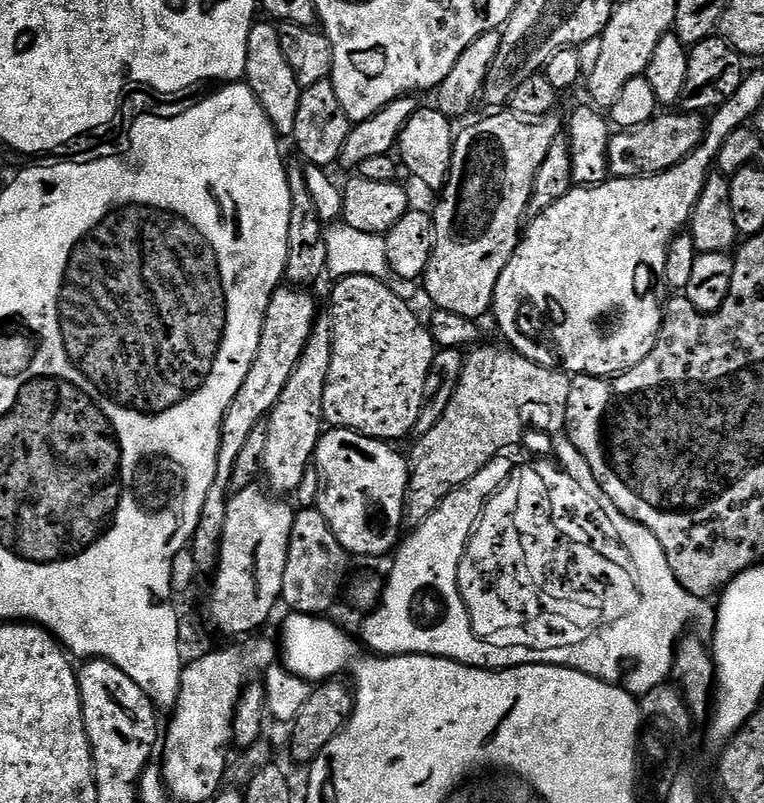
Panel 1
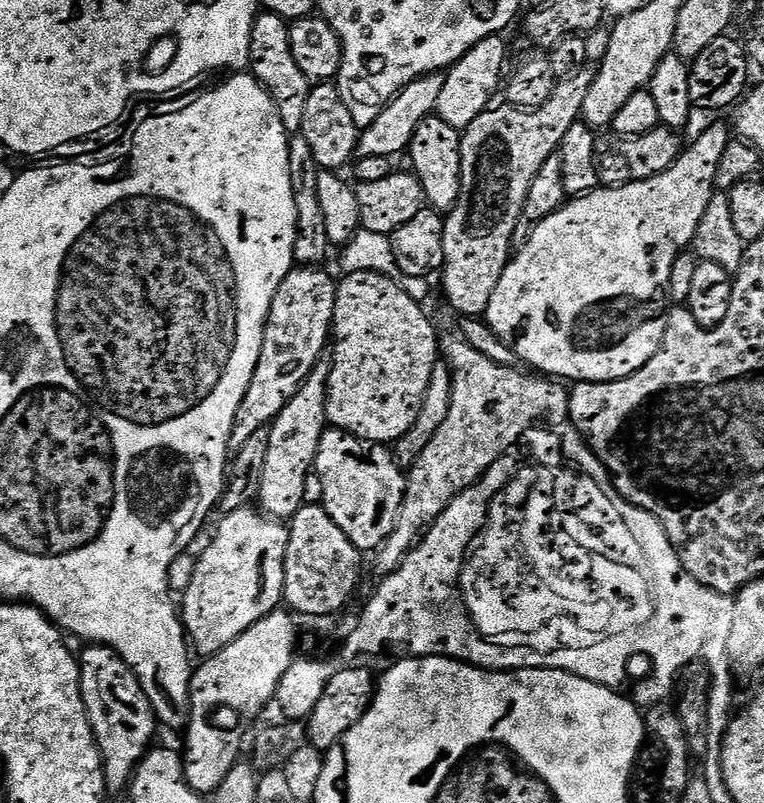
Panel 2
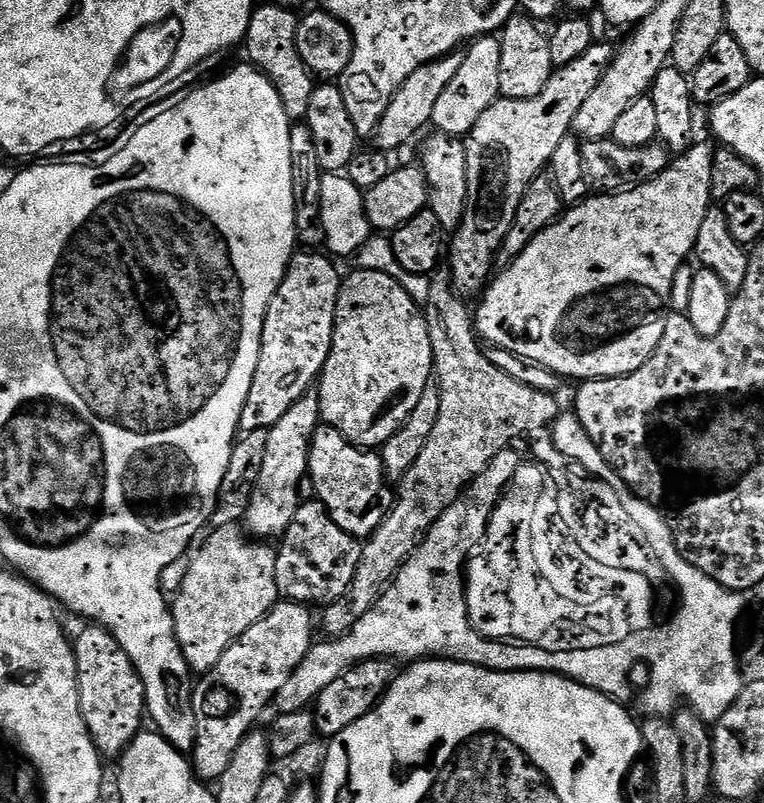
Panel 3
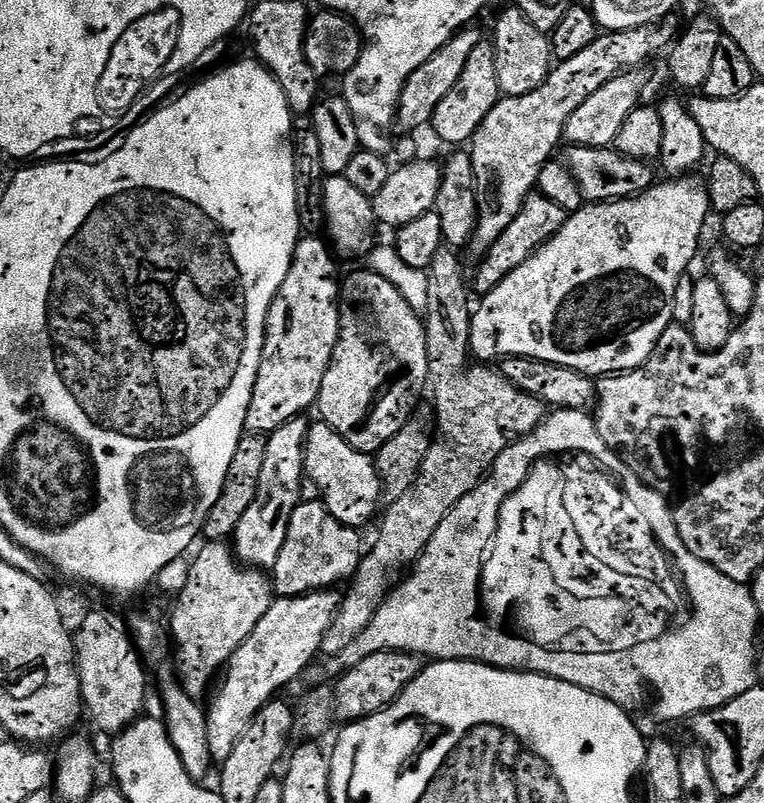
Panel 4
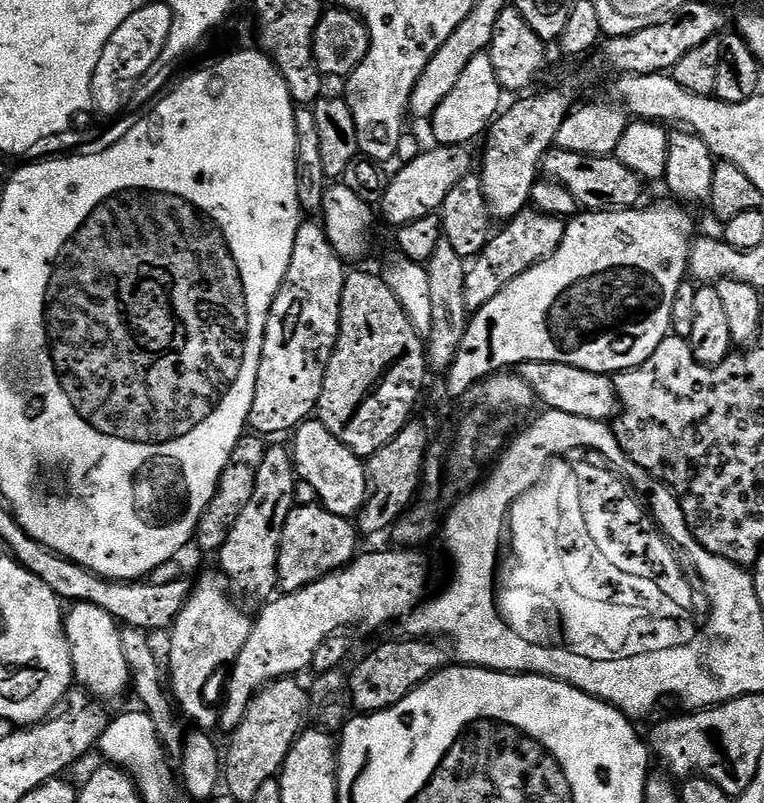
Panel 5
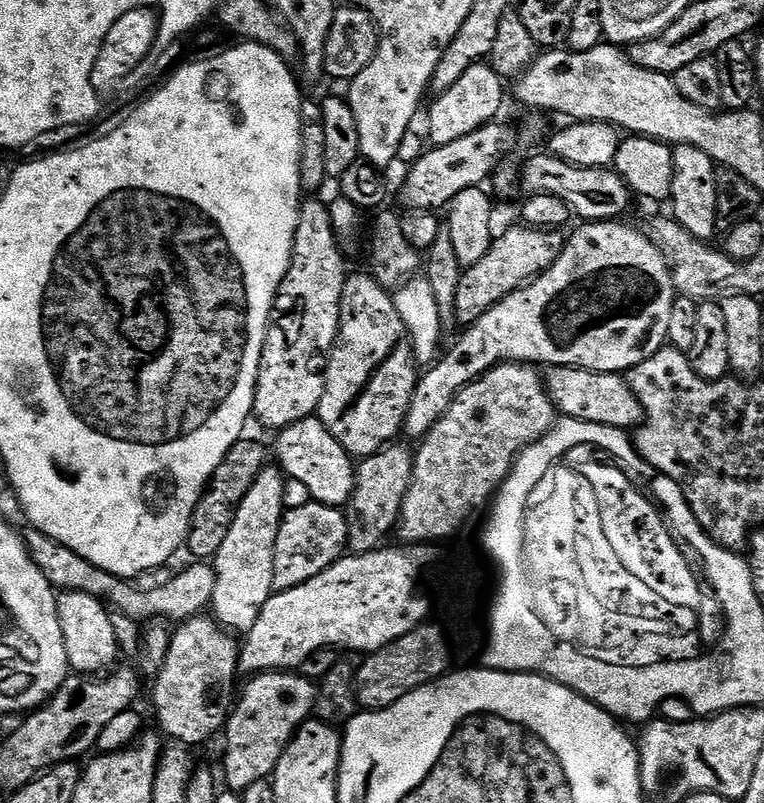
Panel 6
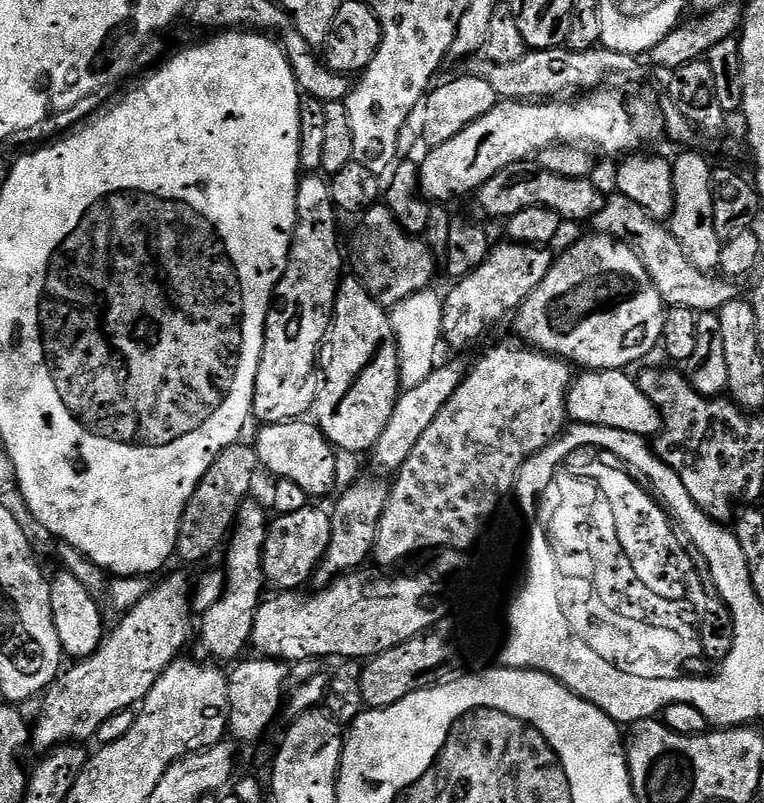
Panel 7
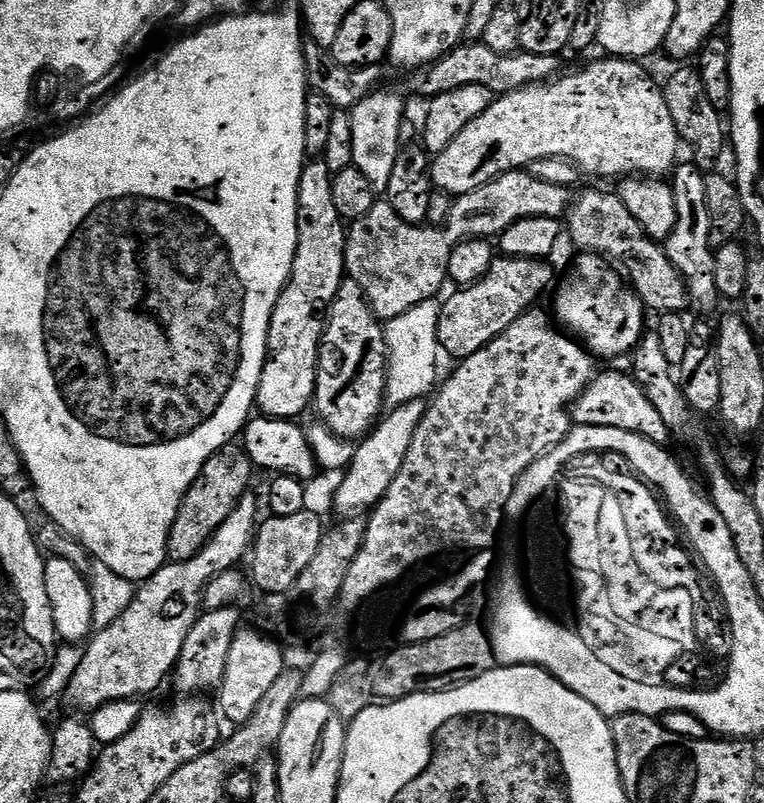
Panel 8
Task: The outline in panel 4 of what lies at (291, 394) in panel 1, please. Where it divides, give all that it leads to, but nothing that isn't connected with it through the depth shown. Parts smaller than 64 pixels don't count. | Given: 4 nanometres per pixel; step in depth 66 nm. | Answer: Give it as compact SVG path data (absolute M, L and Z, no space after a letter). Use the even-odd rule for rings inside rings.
M296 416L267 437L262 478L258 478L258 494L254 494L250 510L246 510L242 522L238 522L234 537L234 551L241 565L271 570L276 567L278 554L282 554L282 542L286 542L286 530L290 530L290 518L302 502L300 491L306 485L304 443L308 440L310 427L309 421L306 421L304 416Z

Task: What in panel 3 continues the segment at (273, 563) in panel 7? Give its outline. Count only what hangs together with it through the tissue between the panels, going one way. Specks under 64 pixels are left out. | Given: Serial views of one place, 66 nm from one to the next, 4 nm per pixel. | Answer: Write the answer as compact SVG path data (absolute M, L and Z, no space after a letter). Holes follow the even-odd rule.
M319 499L301 503L294 514L294 522L285 530L276 553L276 581L281 597L293 604L327 606L333 604L354 582L358 570L362 544L350 535L326 510Z

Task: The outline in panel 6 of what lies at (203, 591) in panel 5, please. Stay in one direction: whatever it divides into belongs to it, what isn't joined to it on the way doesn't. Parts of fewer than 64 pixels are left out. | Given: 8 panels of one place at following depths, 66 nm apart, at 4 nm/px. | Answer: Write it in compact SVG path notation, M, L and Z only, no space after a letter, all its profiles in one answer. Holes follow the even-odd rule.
M208 614L191 616L179 625L177 632L171 633L168 641L168 653L163 664L159 665L156 685L152 688L152 704L156 707L156 720L160 728L172 739L184 746L204 744L212 735L219 733L226 724L226 708L212 704L212 695L224 688L235 676L240 667L240 644L233 633L223 629Z

